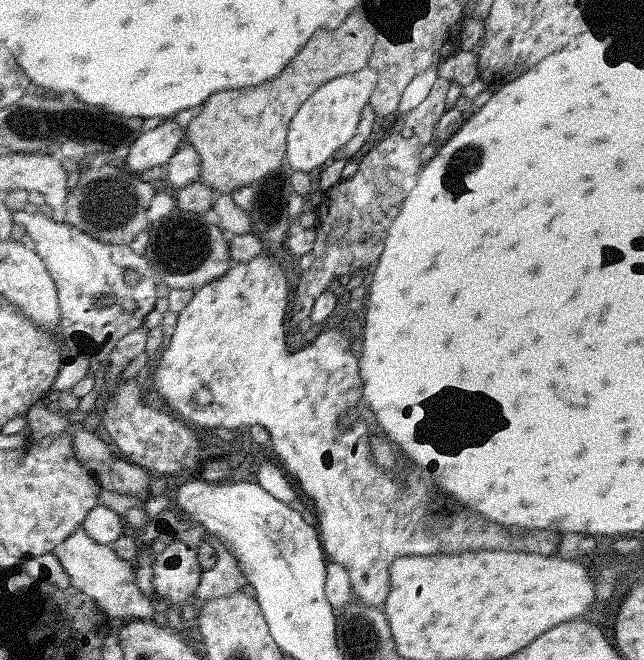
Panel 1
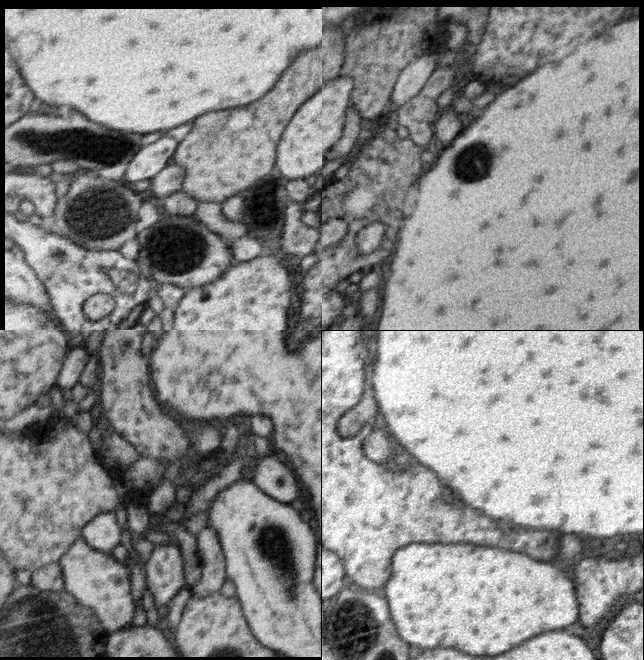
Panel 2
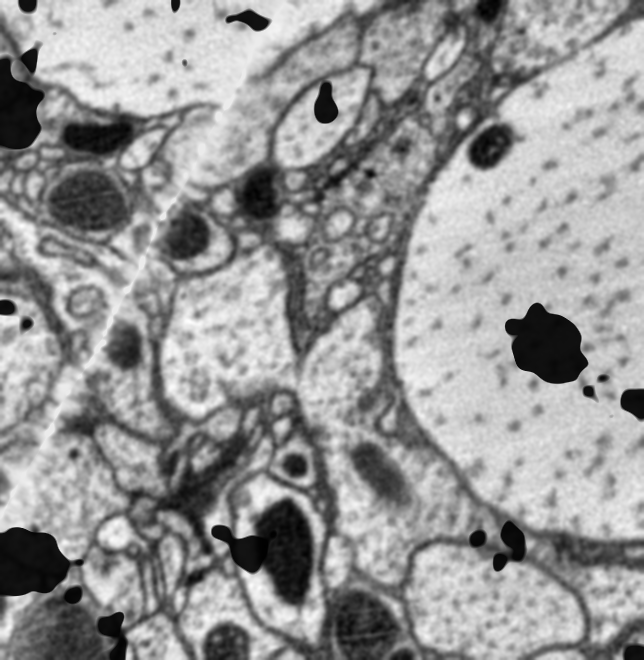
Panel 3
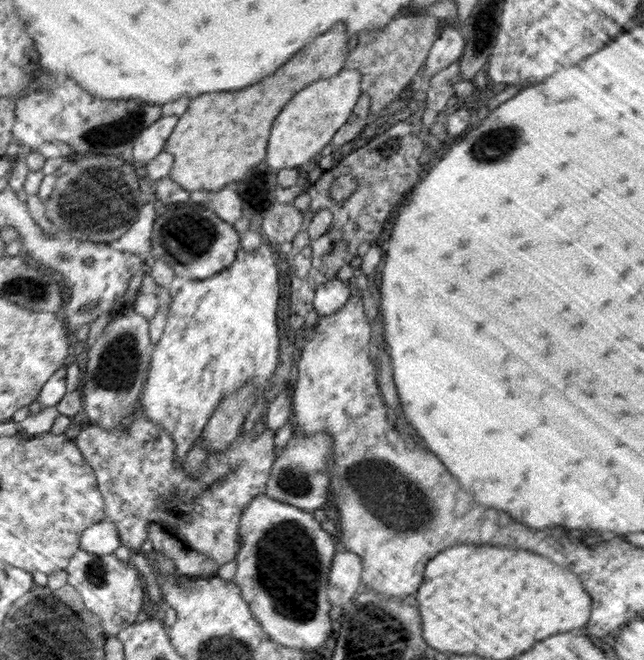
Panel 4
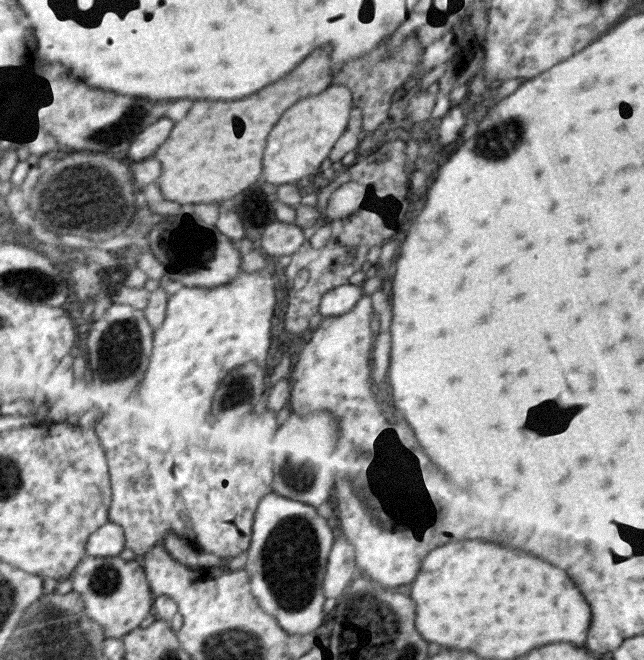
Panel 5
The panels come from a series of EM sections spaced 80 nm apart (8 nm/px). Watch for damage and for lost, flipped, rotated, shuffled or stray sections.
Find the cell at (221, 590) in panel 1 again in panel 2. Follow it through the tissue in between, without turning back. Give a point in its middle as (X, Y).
(214, 573)

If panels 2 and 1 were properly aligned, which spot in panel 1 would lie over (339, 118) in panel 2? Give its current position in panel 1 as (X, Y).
(356, 115)

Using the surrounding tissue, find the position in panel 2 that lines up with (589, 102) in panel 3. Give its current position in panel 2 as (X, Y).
(588, 105)

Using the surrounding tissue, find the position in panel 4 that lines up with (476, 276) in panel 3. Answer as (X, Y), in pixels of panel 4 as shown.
(468, 281)

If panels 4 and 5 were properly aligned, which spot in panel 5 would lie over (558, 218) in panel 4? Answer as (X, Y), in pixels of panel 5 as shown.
(548, 219)

